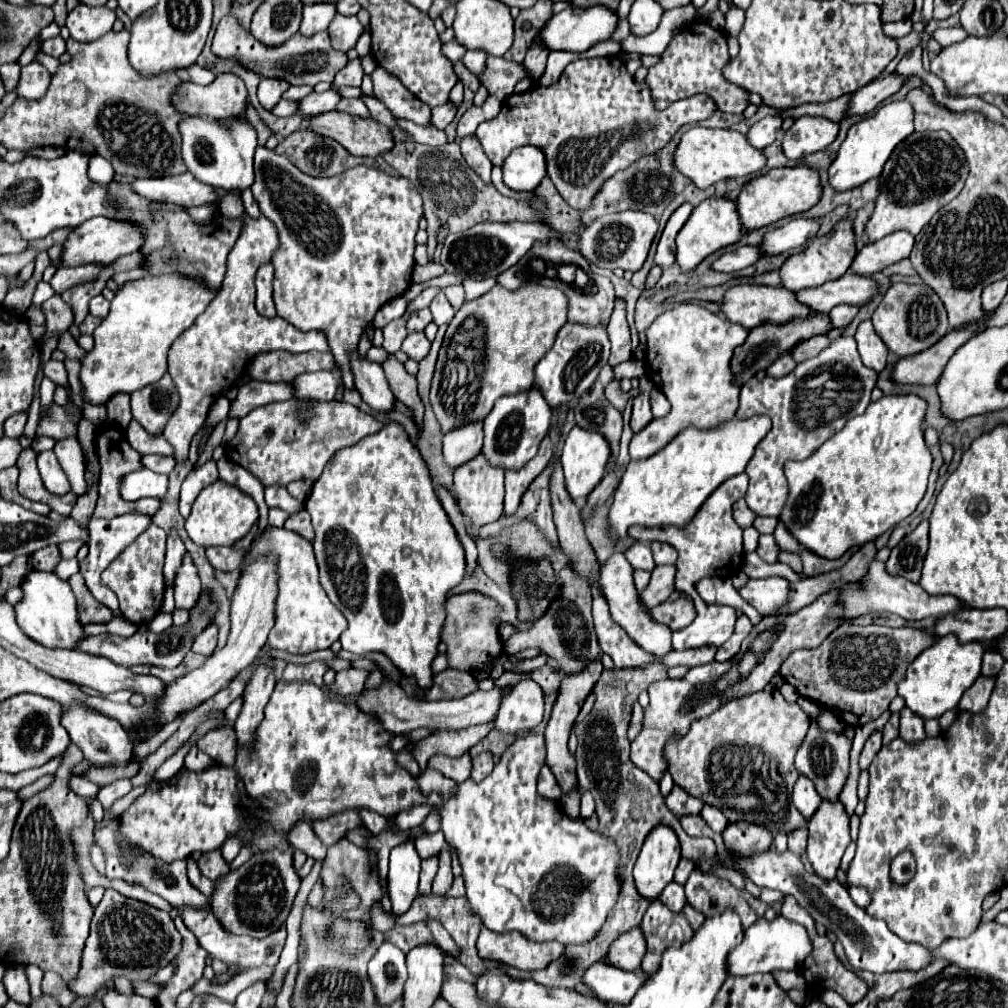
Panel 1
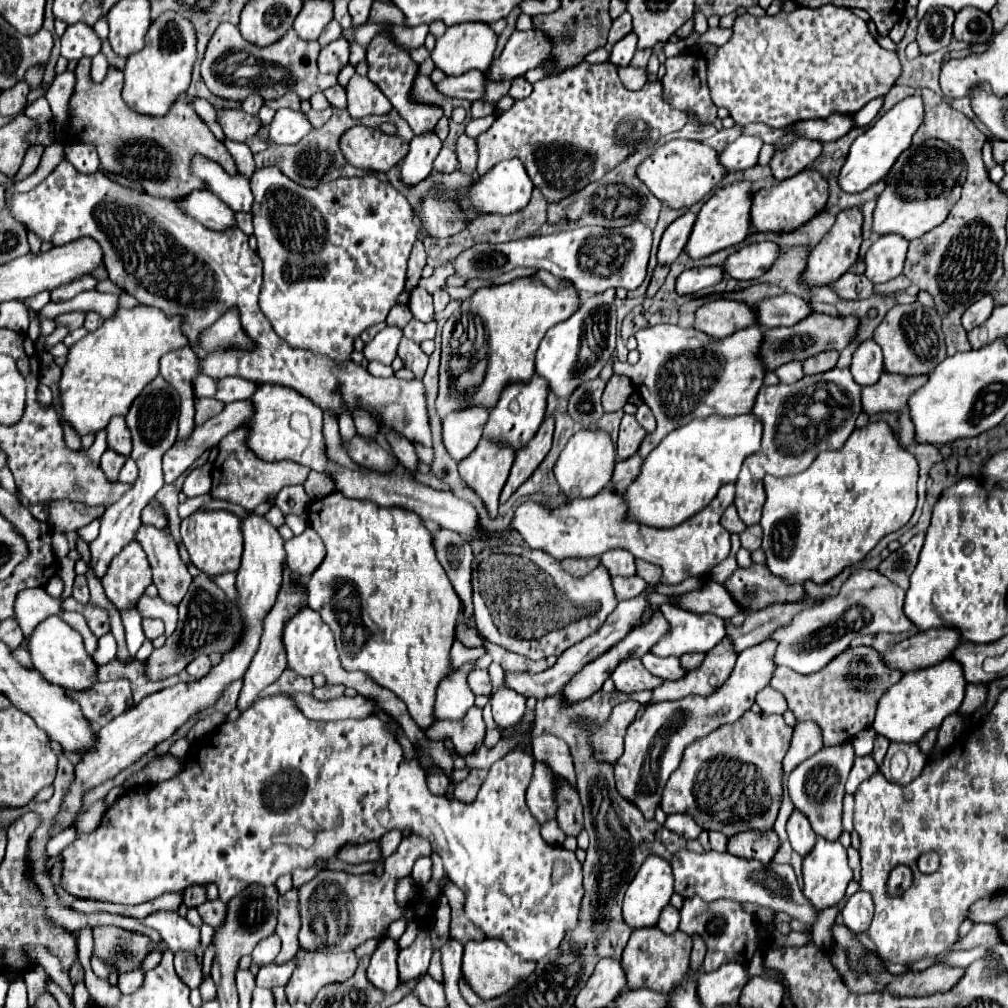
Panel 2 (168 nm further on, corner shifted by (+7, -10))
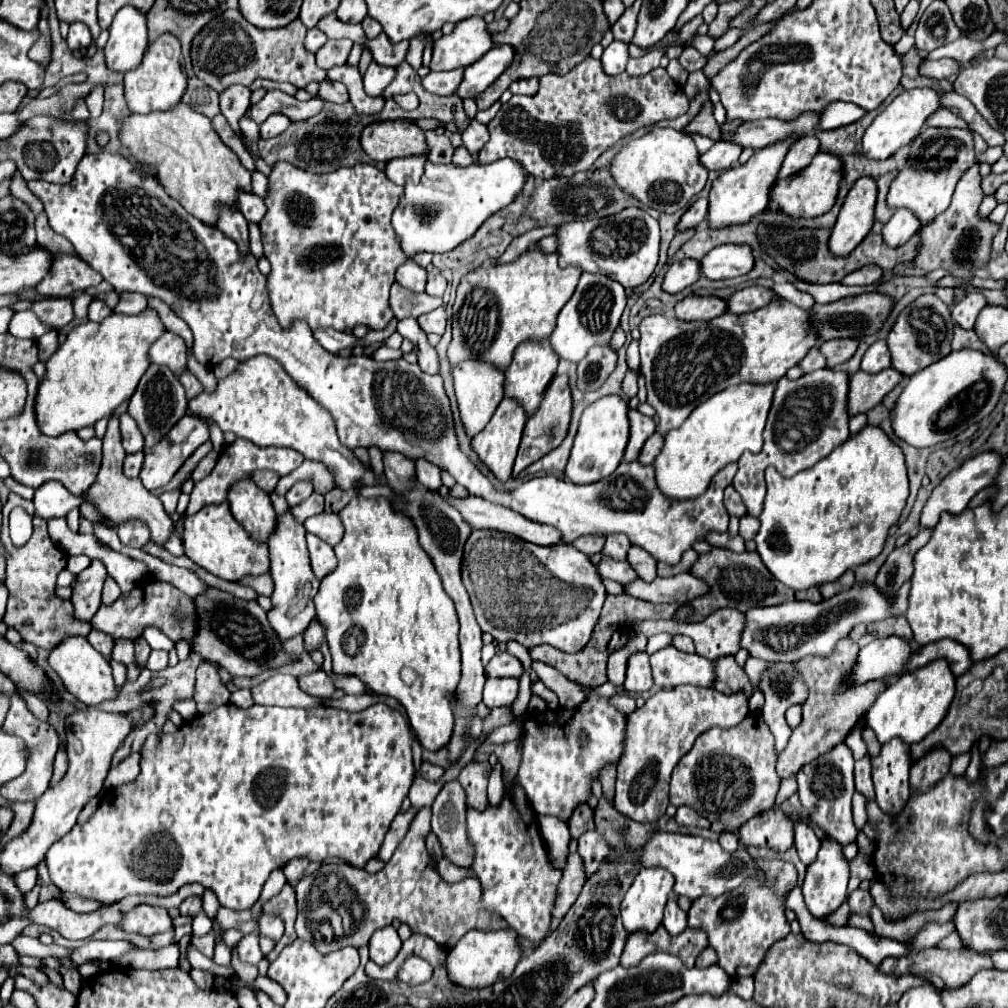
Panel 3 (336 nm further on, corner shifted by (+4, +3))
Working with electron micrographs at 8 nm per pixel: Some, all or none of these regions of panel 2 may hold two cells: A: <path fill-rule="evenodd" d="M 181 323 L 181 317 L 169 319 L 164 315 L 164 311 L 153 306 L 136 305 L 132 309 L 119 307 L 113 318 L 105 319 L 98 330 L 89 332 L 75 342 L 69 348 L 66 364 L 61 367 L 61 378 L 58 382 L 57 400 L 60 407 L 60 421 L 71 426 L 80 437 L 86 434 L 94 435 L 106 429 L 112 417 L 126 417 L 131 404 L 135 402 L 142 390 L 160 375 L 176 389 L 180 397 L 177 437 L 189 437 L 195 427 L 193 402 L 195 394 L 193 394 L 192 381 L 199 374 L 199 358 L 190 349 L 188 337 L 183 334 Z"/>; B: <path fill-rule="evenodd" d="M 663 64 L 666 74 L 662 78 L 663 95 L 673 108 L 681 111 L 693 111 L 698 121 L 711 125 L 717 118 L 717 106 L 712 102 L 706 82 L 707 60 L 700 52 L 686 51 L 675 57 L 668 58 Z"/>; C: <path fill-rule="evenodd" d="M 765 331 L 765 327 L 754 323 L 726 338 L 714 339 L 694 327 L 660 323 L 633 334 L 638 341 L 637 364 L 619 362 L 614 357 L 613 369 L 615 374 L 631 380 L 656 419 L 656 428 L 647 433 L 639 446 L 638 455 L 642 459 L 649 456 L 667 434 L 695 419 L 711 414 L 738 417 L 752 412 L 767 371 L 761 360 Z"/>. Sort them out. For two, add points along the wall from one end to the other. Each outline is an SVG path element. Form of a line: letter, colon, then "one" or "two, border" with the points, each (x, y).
A: two, border (188, 345), (167, 351), (158, 361), (159, 374)
B: one
C: one

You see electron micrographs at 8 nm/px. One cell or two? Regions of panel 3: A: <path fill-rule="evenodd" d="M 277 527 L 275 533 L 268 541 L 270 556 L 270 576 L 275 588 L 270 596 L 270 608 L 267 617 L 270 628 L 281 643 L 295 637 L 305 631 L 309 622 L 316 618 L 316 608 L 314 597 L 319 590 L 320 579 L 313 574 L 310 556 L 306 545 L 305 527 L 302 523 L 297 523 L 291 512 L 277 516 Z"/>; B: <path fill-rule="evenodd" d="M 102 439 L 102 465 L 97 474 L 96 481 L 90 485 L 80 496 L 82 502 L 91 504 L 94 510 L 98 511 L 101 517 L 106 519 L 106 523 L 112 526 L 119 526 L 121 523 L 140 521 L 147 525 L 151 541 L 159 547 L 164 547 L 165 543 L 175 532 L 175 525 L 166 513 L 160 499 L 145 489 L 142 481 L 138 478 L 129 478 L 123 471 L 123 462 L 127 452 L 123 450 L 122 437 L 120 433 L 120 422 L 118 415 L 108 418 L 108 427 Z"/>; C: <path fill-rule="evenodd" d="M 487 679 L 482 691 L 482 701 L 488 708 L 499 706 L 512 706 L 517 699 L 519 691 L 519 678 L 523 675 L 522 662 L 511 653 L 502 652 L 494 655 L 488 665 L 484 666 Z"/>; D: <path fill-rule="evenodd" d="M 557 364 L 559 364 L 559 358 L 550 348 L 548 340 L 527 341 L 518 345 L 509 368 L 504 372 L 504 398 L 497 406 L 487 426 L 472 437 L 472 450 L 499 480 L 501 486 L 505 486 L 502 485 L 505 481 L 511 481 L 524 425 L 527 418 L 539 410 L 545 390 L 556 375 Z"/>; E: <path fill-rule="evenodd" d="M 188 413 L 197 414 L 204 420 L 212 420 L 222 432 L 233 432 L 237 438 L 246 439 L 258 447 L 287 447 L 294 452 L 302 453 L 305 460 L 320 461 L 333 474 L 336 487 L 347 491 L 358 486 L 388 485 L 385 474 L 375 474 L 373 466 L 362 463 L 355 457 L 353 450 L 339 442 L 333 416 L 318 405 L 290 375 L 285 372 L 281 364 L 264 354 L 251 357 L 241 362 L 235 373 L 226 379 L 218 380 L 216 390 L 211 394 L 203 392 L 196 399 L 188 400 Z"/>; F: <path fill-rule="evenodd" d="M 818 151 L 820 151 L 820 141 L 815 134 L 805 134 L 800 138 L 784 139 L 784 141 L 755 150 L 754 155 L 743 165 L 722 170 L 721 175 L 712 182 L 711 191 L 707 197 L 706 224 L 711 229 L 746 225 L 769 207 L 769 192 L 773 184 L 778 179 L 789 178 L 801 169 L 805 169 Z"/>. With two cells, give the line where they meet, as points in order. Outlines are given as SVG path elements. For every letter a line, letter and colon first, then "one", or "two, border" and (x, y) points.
A: one
B: one
C: two, border (487, 678), (513, 677), (518, 679)
D: two, border (504, 398), (511, 399), (517, 403), (527, 417)
E: one
F: two, border (795, 139), (788, 146), (782, 158), (776, 175), (778, 178)

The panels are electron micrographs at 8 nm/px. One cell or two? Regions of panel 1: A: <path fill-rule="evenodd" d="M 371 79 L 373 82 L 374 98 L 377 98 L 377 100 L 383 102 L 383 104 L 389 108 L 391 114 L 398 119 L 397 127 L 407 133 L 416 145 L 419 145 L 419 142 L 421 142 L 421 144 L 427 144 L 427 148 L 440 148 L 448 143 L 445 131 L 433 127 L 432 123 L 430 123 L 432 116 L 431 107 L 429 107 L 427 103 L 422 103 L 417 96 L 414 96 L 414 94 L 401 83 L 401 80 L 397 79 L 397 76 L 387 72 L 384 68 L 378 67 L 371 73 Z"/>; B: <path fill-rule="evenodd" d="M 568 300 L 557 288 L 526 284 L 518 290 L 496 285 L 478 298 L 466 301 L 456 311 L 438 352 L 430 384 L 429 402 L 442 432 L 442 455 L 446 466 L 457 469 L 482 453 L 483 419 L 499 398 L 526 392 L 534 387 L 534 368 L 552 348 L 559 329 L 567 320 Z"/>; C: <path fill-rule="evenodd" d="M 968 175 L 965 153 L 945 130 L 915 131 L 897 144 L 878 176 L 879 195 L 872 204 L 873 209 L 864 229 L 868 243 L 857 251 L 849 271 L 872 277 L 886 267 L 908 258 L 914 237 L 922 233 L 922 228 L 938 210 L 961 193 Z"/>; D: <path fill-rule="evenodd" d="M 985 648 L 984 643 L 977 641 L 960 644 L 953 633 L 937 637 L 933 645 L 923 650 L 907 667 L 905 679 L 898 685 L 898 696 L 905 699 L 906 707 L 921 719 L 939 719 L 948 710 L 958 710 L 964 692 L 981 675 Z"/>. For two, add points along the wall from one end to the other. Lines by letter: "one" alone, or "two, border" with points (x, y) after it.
A: two, border (398, 119), (405, 118), (421, 125), (431, 125)
B: two, border (481, 421), (453, 428), (442, 435)
C: two, border (913, 237), (908, 231), (899, 230), (868, 243)
D: one

